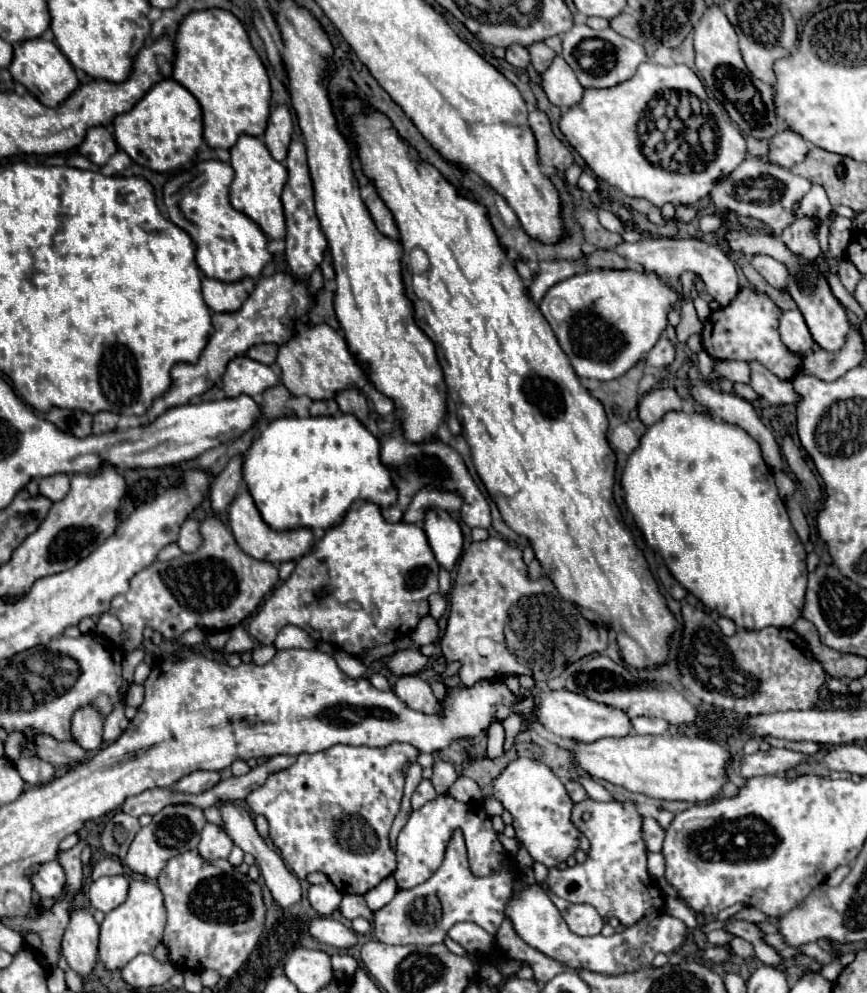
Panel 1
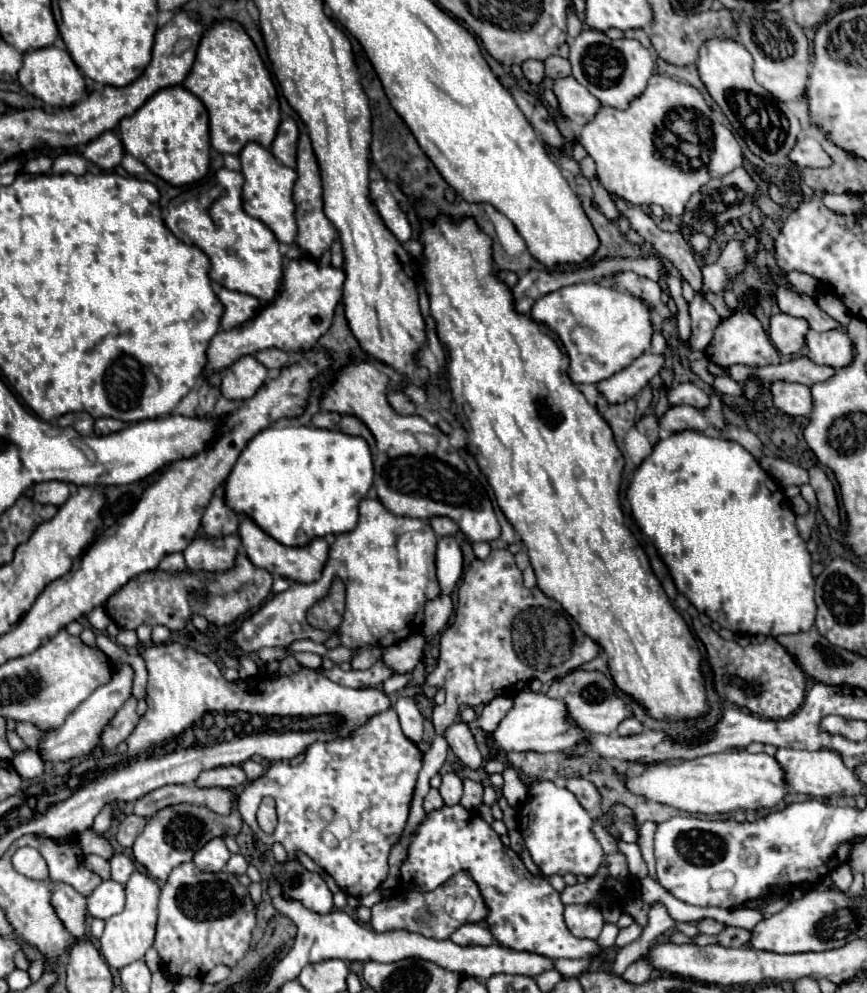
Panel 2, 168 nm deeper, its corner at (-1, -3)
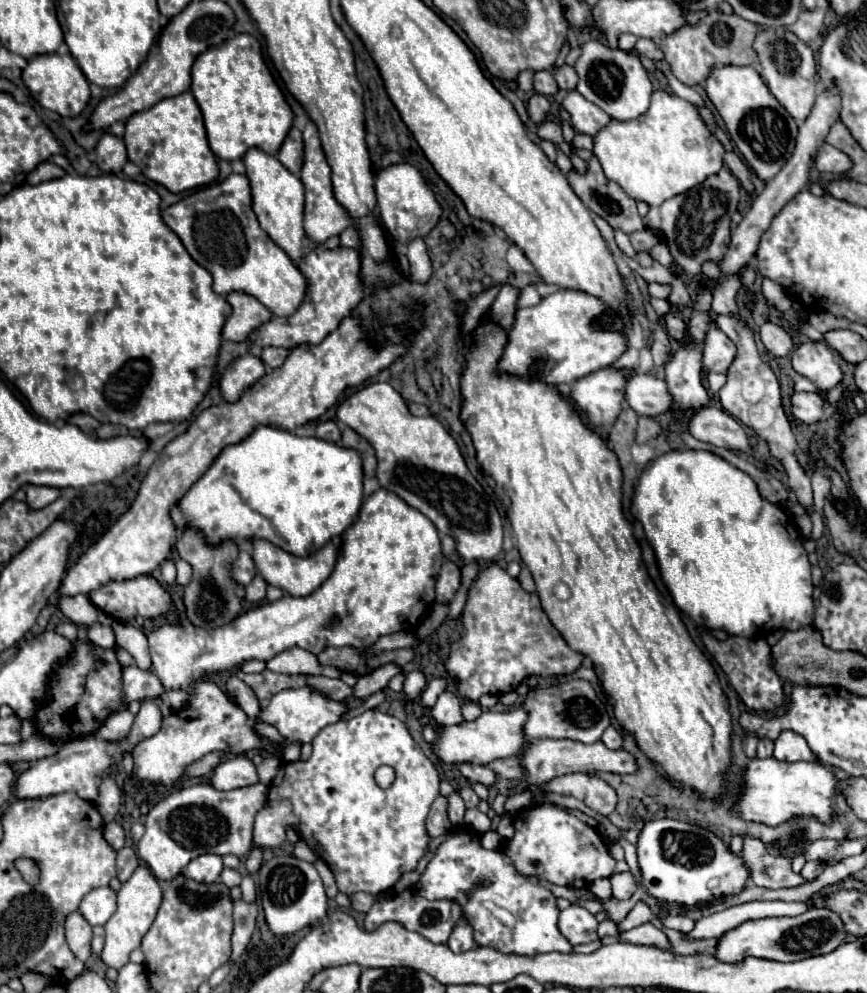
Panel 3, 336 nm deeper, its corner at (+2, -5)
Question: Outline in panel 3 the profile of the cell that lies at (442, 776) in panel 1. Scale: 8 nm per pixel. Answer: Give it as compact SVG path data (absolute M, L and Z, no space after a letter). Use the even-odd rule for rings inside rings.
M453 792L447 800L449 800L449 820L451 820L451 824L455 828L457 826L463 826L463 814L465 814L463 798L459 796L459 792Z

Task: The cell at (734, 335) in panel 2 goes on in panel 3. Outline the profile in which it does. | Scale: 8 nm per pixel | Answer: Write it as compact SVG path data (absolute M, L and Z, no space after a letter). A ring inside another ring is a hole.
M711 326L705 338L703 348L703 366L707 372L727 372L731 362L737 356L737 348L727 334L723 334L717 326Z

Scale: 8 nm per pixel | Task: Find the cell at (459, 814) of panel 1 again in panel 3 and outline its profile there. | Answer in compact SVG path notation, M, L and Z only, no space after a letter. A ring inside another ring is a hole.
M473 830L451 832L449 838L435 850L435 856L429 860L413 890L427 900L457 900L463 906L465 920L471 924L479 946L491 946L505 954L525 956L543 952L573 952L571 942L557 928L559 908L555 896L547 888L519 874L507 854L483 848L481 836Z

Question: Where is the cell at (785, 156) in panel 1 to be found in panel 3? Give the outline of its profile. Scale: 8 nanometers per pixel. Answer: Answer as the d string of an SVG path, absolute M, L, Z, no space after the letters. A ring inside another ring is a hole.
M823 144L813 160L813 166L819 172L839 176L839 174L847 172L847 168L851 168L851 160L847 160L847 154L839 152L837 148L831 148L831 144Z

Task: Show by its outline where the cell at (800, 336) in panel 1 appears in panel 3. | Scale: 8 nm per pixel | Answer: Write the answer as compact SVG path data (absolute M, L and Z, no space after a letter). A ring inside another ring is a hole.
M765 322L759 330L761 334L761 342L765 344L765 348L773 354L773 356L789 356L789 352L793 350L793 338L791 332L775 322Z

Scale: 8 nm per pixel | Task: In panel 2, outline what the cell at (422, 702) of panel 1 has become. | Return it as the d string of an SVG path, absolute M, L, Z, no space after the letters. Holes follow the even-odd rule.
M452 724L446 730L446 740L462 766L470 770L478 770L484 766L484 758L480 750L476 748L474 736L466 724Z

